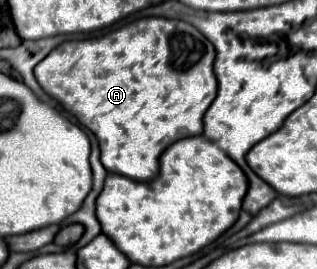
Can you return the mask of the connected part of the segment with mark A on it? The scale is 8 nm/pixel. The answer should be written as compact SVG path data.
M146 17L104 37L64 41L44 61L40 61L40 65L36 65L36 79L50 97L60 101L66 111L94 131L100 143L102 165L110 173L134 181L148 181L158 175L160 155L172 143L184 137L202 135L202 117L218 91L214 57L214 45L196 27L178 19Z

